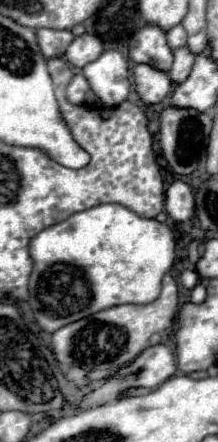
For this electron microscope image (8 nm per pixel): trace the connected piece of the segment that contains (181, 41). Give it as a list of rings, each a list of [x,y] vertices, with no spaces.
[[[179,24],[177,28],[171,28],[167,32],[167,40],[169,40],[169,46],[175,50],[175,48],[181,48],[187,44],[187,36],[185,36],[185,28]]]

